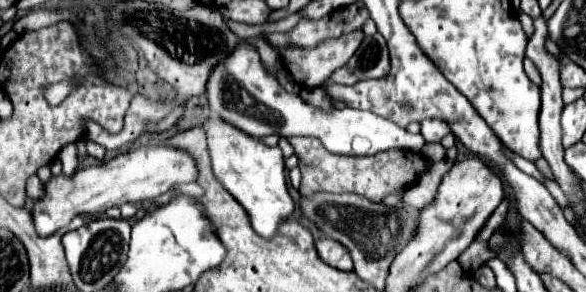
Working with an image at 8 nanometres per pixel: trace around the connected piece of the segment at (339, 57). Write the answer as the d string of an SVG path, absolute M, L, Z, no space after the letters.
M353 31L341 39L325 39L325 43L309 51L301 51L301 47L285 47L285 51L277 53L281 55L285 69L293 75L293 79L313 89L323 85L335 69L343 67L353 57L363 37L363 31Z

